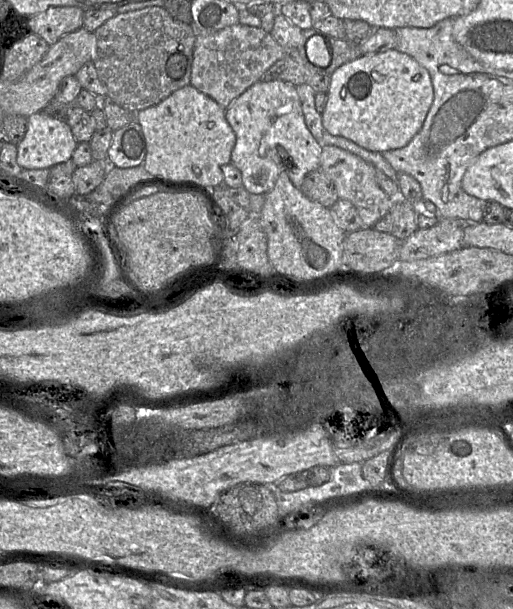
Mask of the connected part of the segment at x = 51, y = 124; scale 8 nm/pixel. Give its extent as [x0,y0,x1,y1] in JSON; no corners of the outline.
[17,111,77,169]

